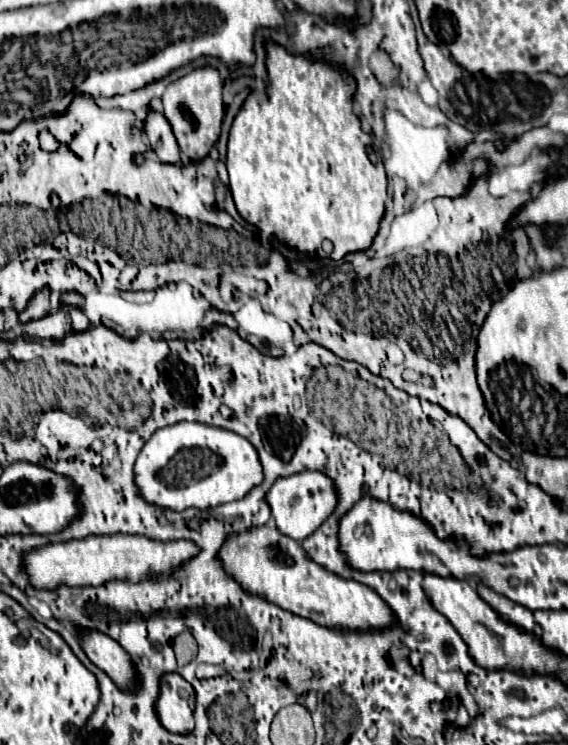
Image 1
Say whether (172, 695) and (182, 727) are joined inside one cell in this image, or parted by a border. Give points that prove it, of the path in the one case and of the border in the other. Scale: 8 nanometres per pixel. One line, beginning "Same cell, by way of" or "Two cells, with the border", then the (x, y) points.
Same cell, by way of (177, 711)

